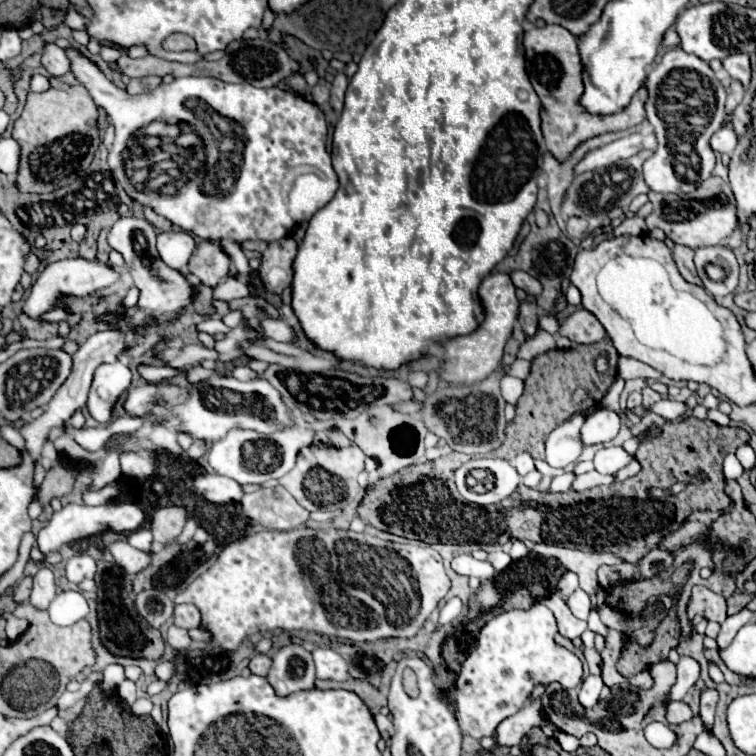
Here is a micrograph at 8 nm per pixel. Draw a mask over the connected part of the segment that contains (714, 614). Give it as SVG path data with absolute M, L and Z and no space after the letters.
M694 586L688 614L690 618L694 614L702 614L708 620L722 622L726 618L726 600L722 594L714 594L708 586Z

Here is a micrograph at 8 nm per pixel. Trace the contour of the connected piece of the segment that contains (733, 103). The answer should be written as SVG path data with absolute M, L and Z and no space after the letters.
M732 80L730 82L730 86L726 88L726 94L728 94L728 98L726 98L726 114L732 114L734 112L734 108L742 102L742 96L744 96L744 86L738 82L738 80Z

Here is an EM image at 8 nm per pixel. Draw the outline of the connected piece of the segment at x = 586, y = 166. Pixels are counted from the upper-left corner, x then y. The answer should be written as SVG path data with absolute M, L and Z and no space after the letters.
M634 132L630 136L624 136L612 144L606 144L604 148L598 148L594 152L590 152L578 166L576 172L588 172L588 170L596 170L602 166L612 166L620 160L626 160L634 154L638 154L640 150L656 150L658 142L656 142L656 134L640 134Z

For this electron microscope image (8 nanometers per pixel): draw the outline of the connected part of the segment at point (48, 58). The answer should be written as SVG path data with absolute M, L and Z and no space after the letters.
M56 44L44 46L44 50L42 50L42 64L52 76L64 76L66 72L70 72L70 58Z

